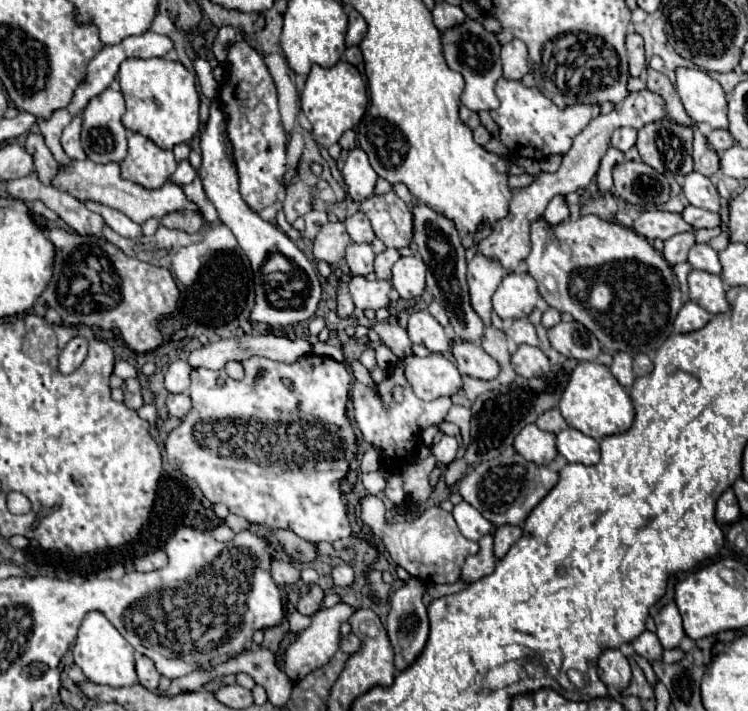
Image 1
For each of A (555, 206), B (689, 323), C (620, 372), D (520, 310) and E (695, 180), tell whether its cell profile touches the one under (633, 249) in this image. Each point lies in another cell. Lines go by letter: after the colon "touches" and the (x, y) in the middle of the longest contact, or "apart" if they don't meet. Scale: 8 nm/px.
A: touches (551, 225)
B: touches (676, 316)
C: touches (623, 351)
D: touches (536, 283)
E: apart

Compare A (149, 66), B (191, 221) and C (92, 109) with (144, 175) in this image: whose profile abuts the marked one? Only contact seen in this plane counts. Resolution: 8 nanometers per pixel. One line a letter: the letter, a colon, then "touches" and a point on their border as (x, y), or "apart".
A: touches (150, 139)
B: apart
C: touches (127, 147)

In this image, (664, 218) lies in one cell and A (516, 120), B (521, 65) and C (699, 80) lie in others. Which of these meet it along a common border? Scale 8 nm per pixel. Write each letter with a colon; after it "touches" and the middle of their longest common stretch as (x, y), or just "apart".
A: apart
B: apart
C: apart

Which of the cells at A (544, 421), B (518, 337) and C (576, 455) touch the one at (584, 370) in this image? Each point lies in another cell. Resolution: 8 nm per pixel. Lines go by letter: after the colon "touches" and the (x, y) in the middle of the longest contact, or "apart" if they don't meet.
A: touches (562, 416)
B: apart
C: touches (584, 433)

